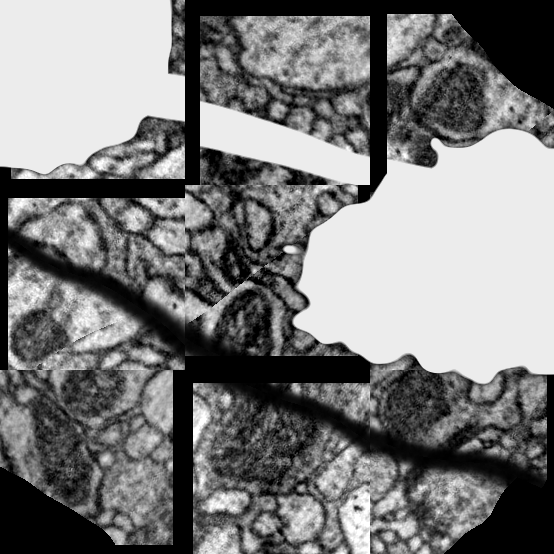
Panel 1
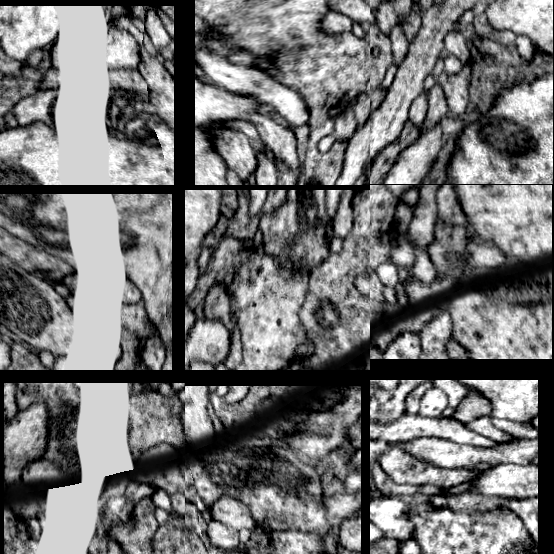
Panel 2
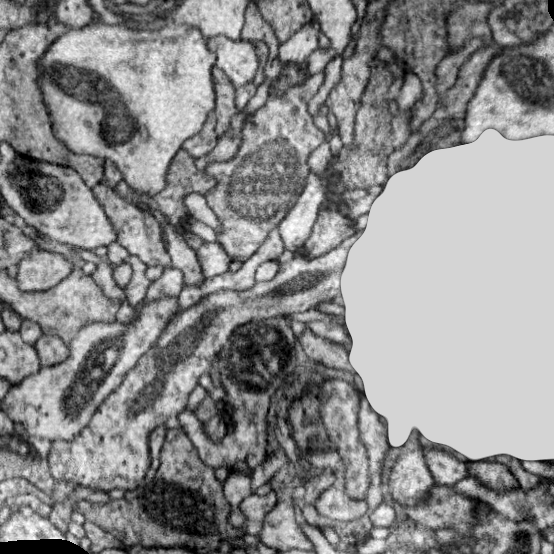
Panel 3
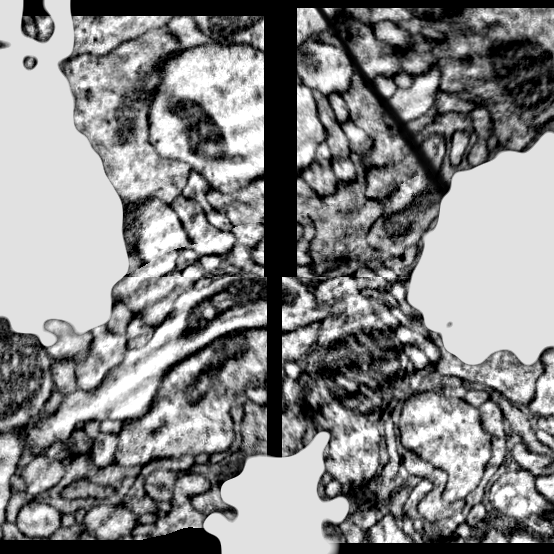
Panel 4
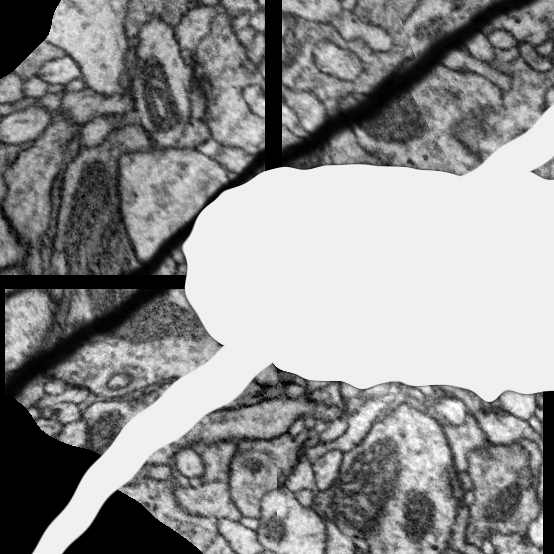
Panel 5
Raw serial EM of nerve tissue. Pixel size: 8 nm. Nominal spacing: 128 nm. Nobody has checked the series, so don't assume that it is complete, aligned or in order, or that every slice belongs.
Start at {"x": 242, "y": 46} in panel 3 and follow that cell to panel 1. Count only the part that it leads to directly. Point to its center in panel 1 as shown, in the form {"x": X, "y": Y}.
{"x": 241, "y": 328}

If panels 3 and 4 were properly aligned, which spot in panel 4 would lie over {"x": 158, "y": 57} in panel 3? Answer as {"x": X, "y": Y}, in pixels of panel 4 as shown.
{"x": 236, "y": 72}

